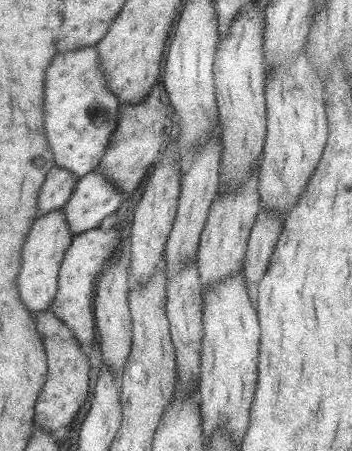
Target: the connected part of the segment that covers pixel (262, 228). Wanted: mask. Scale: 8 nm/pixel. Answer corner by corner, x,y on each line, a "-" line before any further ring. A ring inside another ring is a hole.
260,208
248,236
242,274
244,274
250,305
255,309
258,298
257,287
264,271
269,267
271,252
276,245
282,224
280,216

